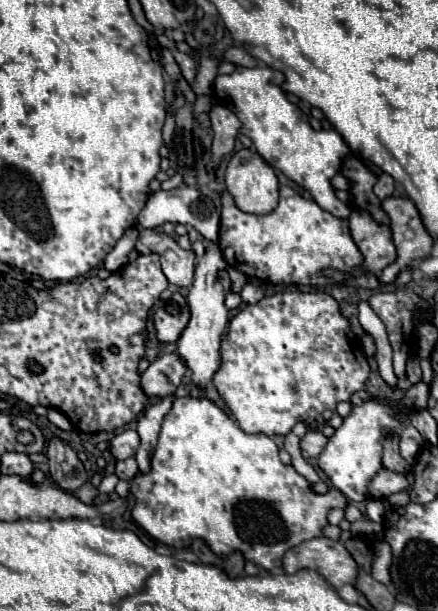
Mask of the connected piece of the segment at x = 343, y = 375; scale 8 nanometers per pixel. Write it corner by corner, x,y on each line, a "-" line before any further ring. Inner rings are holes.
283,290
283,292
275,292
275,294
271,294
271,296
261,298
257,304
249,304
249,306
241,308
239,314
231,318
229,330
227,330
227,334
223,336
223,344
221,344
221,366
219,366
219,370
217,370
215,378
213,378
213,386
217,388
217,392
221,394
221,398
225,400
225,404
229,406
229,410
233,412
233,416
237,418
241,430
243,430
243,432
249,432
249,434
261,432
261,434
267,434
267,436
273,436
273,434
283,434
283,436
285,436
297,422
313,424
313,422
321,416
323,410
327,410
327,408
335,410
337,402
349,400
349,396
351,396
353,392
361,390
363,384
365,384
365,380
367,380
367,376
369,376
369,366
363,366
363,364
355,358
355,354
353,354
351,346
349,346
349,338
347,338
347,334
345,334
349,328
351,328
351,324
349,324
349,320
343,316
339,302
337,302
331,294
327,294
327,292

